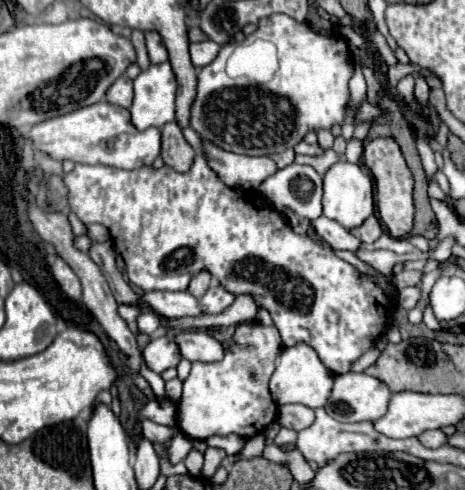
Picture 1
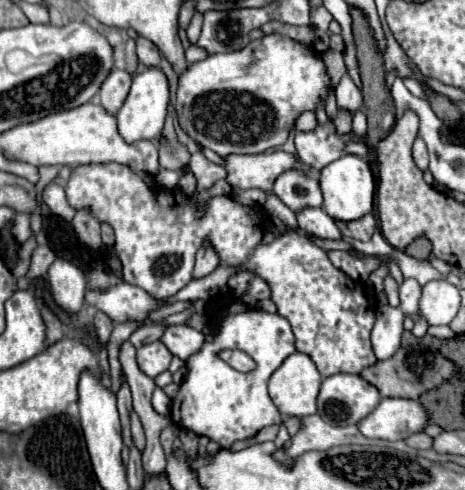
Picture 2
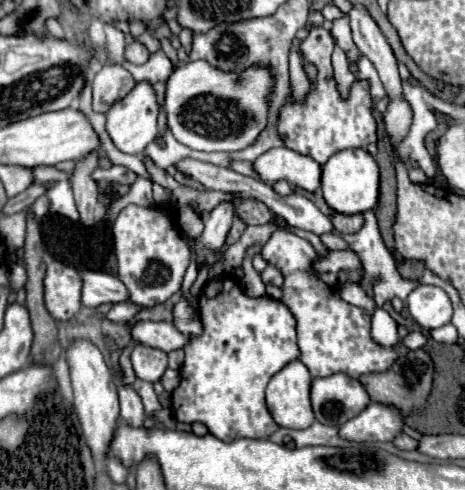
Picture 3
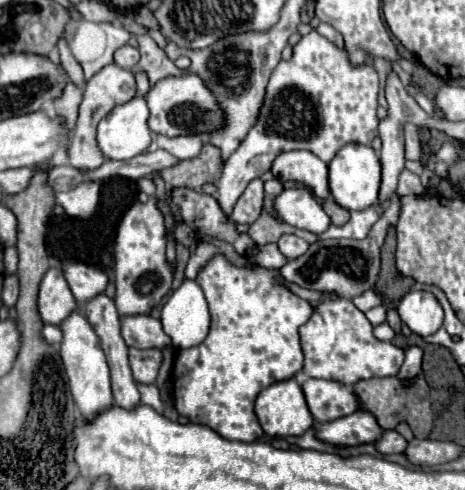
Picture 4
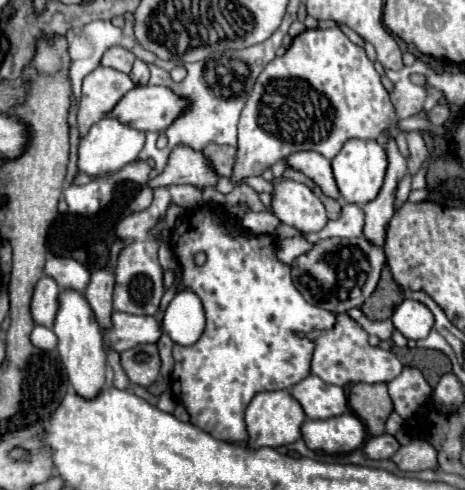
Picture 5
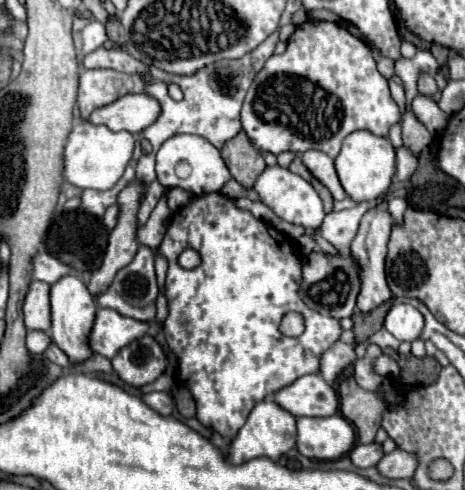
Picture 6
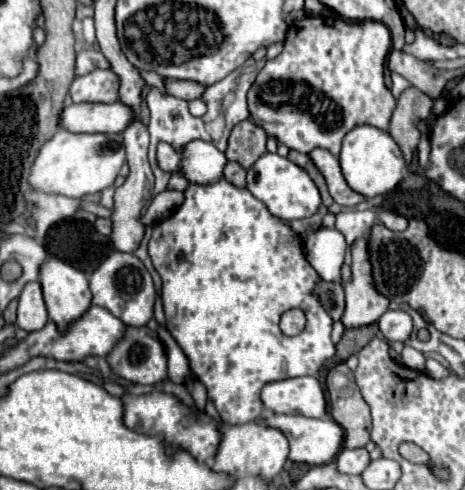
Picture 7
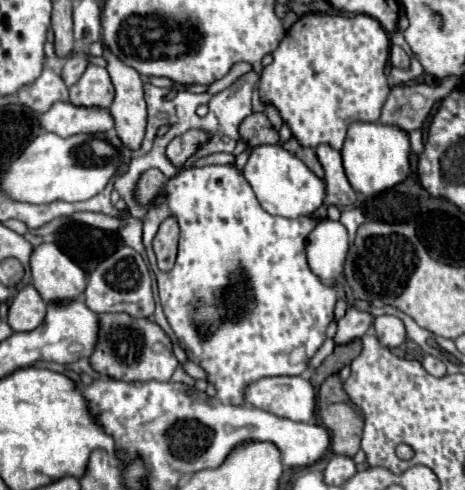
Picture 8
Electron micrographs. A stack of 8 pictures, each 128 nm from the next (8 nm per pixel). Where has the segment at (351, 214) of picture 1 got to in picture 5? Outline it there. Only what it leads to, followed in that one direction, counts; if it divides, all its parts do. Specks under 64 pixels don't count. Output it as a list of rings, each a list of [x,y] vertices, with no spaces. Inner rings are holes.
[[[348,140],[338,156],[332,160],[332,172],[336,176],[336,184],[340,188],[340,196],[348,204],[368,204],[376,198],[378,190],[382,188],[384,174],[386,174],[386,152],[374,140]]]

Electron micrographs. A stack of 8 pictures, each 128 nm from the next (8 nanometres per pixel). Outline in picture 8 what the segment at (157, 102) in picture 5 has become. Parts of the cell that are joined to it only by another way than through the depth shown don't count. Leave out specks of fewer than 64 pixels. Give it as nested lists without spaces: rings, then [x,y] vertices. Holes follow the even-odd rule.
[[[56,102],[40,116],[40,126],[62,138],[74,134],[100,134],[114,128],[108,108],[84,108],[70,102]]]

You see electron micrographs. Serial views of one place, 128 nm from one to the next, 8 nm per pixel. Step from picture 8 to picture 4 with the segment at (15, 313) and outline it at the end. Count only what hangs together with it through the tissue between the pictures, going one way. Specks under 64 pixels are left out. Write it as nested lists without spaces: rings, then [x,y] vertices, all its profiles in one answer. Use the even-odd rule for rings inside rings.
[[[52,266],[40,284],[40,296],[38,296],[38,310],[44,320],[44,324],[62,324],[74,310],[76,300],[68,288],[68,282],[64,280],[64,272],[60,266]]]

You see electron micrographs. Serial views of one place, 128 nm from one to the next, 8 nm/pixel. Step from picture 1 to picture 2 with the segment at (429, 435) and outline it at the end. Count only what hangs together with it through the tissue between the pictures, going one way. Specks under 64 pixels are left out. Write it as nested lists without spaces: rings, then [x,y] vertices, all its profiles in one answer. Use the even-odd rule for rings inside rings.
[[[424,432],[412,434],[412,436],[406,440],[406,444],[412,446],[412,448],[416,448],[416,450],[428,450],[428,448],[432,448],[432,442],[434,442],[434,440],[432,440],[428,434],[424,434]]]

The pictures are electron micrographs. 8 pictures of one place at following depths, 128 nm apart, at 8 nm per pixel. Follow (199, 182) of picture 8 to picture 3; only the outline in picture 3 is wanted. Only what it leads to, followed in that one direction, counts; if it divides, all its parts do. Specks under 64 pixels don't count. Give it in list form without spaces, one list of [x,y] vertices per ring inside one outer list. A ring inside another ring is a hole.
[[[232,278],[210,280],[200,294],[200,322],[202,334],[192,338],[186,346],[186,360],[180,370],[180,386],[172,392],[172,412],[178,422],[194,424],[202,422],[212,436],[222,442],[232,442],[238,438],[268,438],[280,426],[272,420],[272,414],[264,400],[264,390],[268,380],[280,372],[288,362],[300,356],[296,344],[296,320],[290,310],[268,296],[250,298]]]

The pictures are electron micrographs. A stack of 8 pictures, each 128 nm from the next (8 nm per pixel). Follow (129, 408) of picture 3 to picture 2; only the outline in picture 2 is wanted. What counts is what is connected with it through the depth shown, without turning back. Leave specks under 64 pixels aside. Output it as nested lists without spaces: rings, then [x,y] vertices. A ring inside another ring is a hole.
[[[132,412],[130,416],[132,420],[132,440],[134,440],[134,446],[142,452],[144,450],[144,444],[146,444],[146,436],[144,436],[144,428],[140,424],[140,418],[136,416],[136,412]]]

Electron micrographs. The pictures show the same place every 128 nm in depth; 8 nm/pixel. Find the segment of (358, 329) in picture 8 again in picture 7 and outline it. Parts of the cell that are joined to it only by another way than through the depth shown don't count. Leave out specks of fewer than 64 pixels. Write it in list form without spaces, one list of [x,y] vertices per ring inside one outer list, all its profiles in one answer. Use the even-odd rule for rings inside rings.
[[[368,236],[352,244],[352,280],[346,284],[346,312],[342,322],[346,328],[358,328],[376,322],[390,300],[376,292],[372,284],[372,264],[368,260]]]

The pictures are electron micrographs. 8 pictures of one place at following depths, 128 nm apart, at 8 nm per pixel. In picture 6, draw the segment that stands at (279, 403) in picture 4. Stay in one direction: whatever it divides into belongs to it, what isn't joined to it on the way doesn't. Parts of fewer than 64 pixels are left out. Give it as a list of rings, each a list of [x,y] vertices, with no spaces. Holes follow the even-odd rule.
[[[262,400],[252,408],[246,424],[240,428],[236,438],[230,442],[228,458],[234,464],[242,464],[242,462],[248,462],[260,456],[278,460],[282,454],[286,454],[294,446],[296,446],[296,416],[292,416],[282,406],[278,406],[274,400]]]

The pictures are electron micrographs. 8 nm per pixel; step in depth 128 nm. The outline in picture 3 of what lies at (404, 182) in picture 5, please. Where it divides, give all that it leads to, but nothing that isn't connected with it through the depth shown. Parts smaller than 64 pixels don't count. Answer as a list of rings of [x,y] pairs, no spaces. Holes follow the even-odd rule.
[[[332,250],[328,256],[320,256],[314,262],[314,270],[330,286],[362,280],[362,264],[352,250]],[[272,266],[264,268],[264,270],[260,272],[260,278],[262,278],[264,284],[274,284],[274,286],[280,286],[280,284],[282,284],[282,274],[280,274],[276,268],[272,268]]]

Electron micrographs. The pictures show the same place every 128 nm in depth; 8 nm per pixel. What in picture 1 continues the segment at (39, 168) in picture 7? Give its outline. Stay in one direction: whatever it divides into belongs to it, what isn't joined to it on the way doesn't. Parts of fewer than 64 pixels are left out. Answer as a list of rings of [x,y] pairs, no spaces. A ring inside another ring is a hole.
[[[170,62],[152,64],[134,80],[134,104],[130,108],[132,124],[138,130],[150,126],[162,128],[174,120],[176,76]]]

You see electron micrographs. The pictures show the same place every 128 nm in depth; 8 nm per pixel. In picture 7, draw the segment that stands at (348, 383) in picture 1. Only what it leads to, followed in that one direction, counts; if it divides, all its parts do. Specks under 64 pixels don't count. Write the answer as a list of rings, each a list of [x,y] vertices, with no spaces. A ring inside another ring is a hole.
[[[286,378],[270,382],[260,394],[264,408],[276,414],[302,414],[310,418],[326,418],[326,396],[318,378]]]

